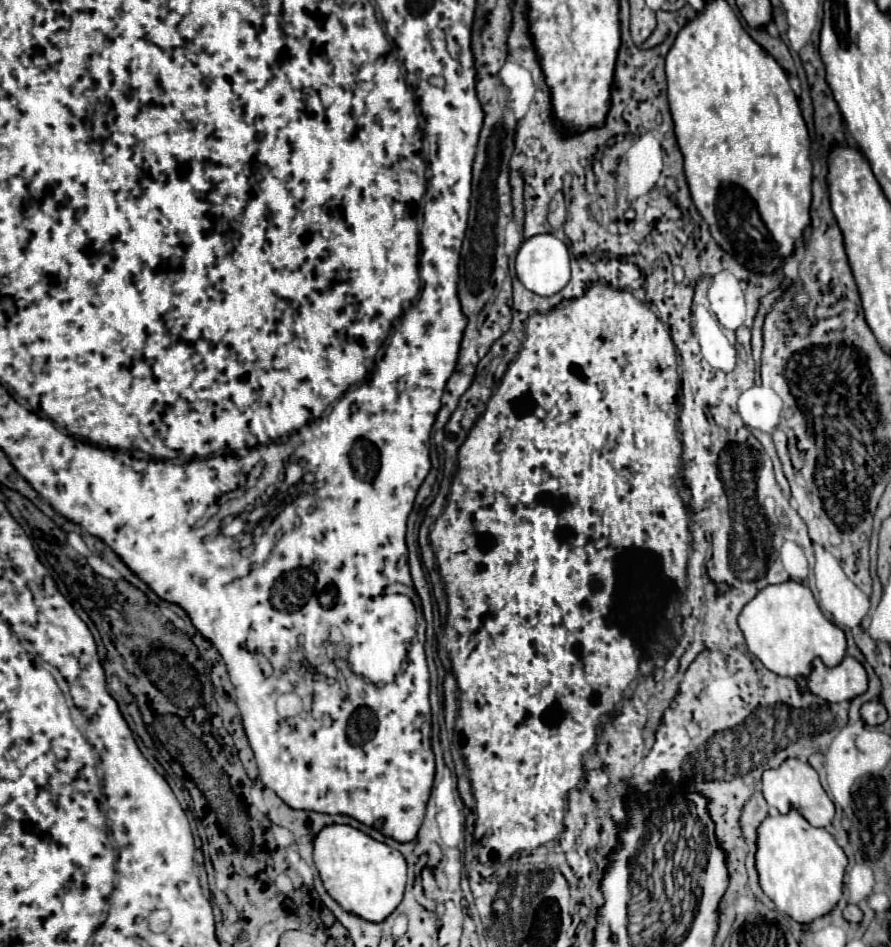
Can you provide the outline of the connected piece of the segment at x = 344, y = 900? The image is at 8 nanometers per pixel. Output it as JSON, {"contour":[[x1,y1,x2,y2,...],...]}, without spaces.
{"contour":[[329,825,321,829,313,845,313,859,323,885,347,913,371,923,381,923,399,907,407,881,407,863,397,849,391,849,349,825]]}

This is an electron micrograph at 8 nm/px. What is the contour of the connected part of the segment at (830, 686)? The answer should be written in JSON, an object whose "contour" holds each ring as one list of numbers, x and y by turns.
{"contour":[[845,657,837,667,825,667,821,659,815,659,807,677,799,677,799,689,803,693,815,693,831,703,851,701,867,691,867,673,855,657]]}

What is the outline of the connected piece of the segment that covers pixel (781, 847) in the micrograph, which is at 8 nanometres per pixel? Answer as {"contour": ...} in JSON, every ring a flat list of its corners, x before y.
{"contour":[[791,809,785,815,771,813,757,827,755,867,763,893,797,923,811,923,829,913,841,899,847,855,827,829,807,823,803,815]]}

